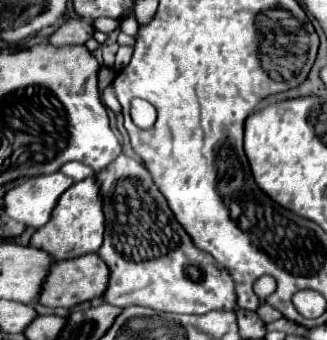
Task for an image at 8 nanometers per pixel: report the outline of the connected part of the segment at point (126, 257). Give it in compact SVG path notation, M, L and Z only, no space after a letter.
M121 154L111 166L105 166L95 174L103 198L105 214L105 240L99 248L99 256L107 262L111 274L109 284L103 294L107 304L125 308L125 306L145 306L157 312L175 312L175 314L205 314L211 310L233 310L235 292L233 280L227 270L217 266L217 262L193 246L189 234L175 220L173 212L167 206L165 196L155 186L149 170L135 158Z

